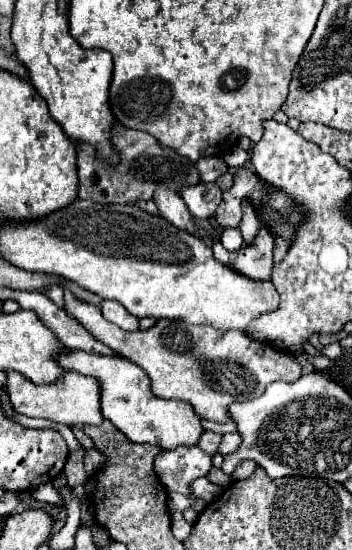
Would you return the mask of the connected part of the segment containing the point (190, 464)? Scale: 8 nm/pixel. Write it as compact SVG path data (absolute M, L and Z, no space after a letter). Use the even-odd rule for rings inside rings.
M198 445L184 447L172 453L160 453L154 459L154 471L160 483L168 493L182 493L192 499L192 509L200 513L206 507L206 501L194 497L192 481L206 475L212 467L212 457L206 455Z

